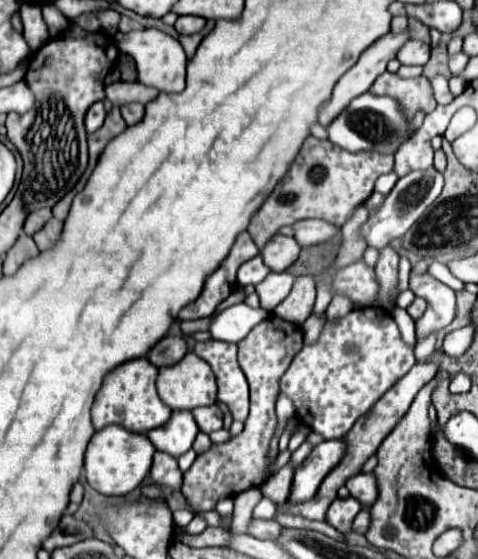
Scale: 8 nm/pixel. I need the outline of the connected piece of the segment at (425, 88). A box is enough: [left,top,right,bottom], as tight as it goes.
[370,72,436,120]

